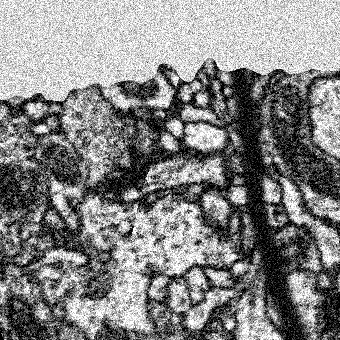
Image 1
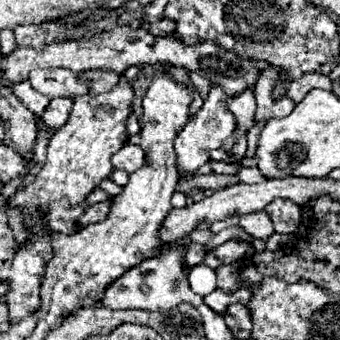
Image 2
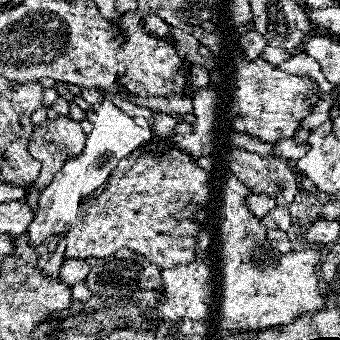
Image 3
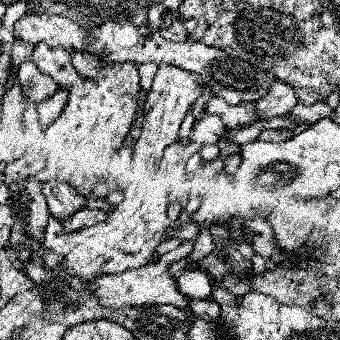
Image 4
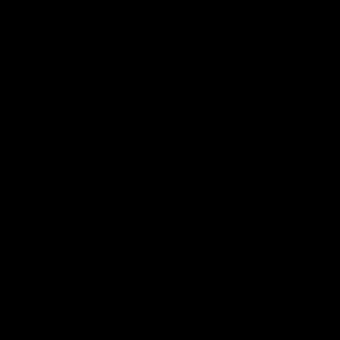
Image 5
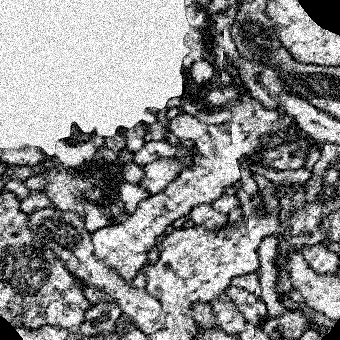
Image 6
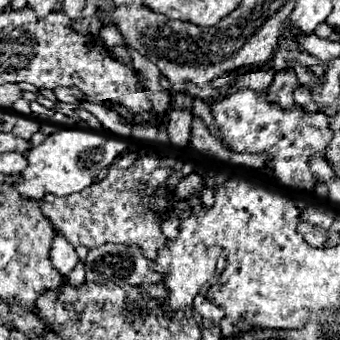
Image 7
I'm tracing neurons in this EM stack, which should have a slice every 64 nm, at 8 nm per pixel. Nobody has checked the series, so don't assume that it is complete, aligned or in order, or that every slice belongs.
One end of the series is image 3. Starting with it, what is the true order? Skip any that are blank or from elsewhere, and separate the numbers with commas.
3, 7, 1, 6, 4, 2

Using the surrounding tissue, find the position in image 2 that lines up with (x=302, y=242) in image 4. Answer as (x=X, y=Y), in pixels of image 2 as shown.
(x=296, y=228)

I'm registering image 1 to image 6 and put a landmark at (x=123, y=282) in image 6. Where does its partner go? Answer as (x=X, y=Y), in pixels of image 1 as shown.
(x=94, y=247)

